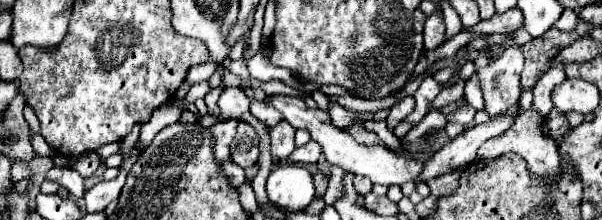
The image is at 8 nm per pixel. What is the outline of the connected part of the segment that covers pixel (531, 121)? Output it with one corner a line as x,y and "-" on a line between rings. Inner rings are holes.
532,107
528,111
518,111
514,123
510,129
506,129
502,135
492,137
490,141
486,141
480,149
478,149
478,159
492,159
494,155
504,155
504,153
518,153
522,159
526,159
528,169
534,177
540,179
552,179
558,181
558,173
560,173
560,155
558,155
558,147
556,141
550,137
550,129
546,125
546,119
534,111

